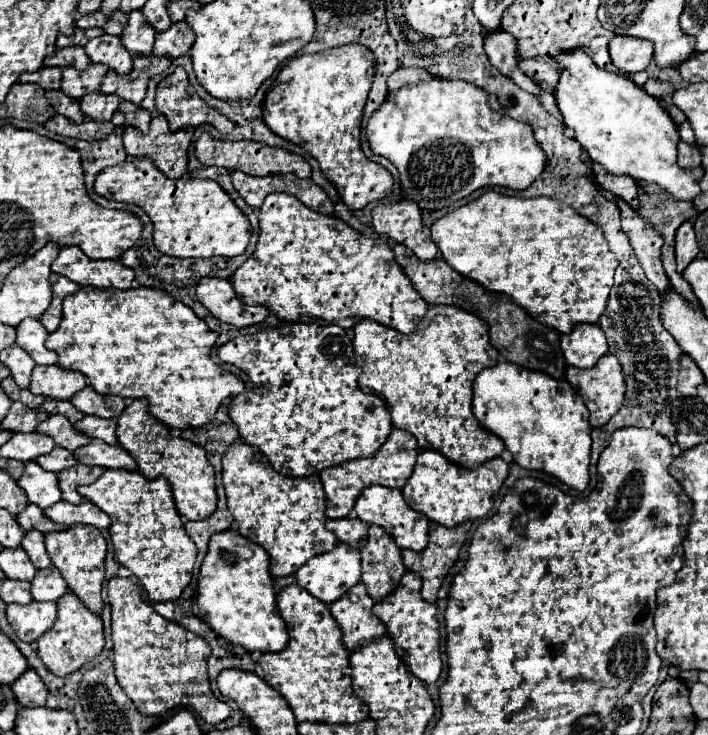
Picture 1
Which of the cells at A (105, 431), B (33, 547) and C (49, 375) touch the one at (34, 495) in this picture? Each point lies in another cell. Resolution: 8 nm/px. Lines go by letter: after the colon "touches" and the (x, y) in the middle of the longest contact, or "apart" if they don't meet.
A: apart
B: apart
C: apart

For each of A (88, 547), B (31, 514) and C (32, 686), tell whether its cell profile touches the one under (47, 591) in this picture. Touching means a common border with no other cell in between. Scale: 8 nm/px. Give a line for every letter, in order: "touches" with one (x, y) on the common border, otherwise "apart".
A: touches (61, 576)
B: apart
C: apart

